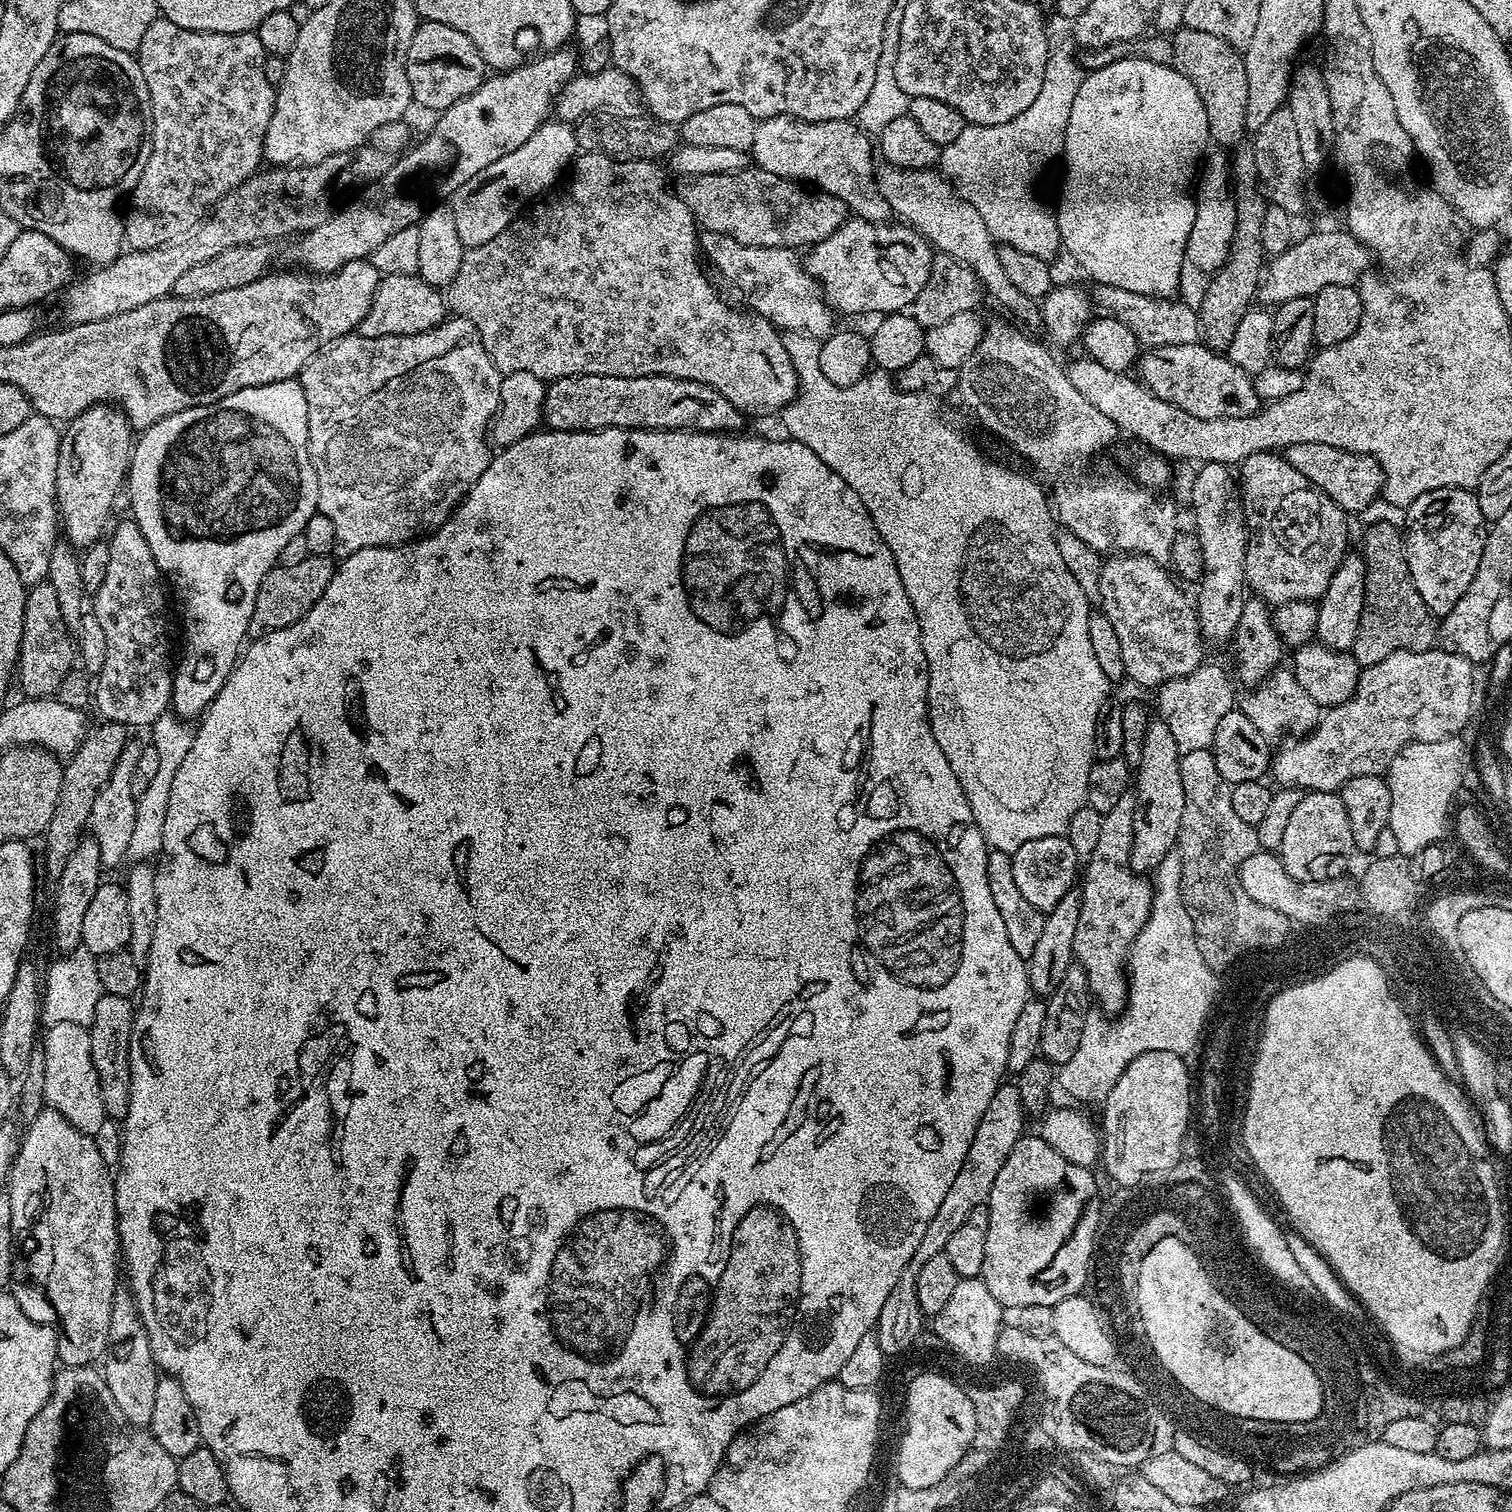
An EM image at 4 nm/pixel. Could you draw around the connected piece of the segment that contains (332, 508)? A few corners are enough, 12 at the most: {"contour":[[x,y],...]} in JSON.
{"contour":[[474,322],[343,336],[298,379],[344,556],[437,532],[502,373]]}

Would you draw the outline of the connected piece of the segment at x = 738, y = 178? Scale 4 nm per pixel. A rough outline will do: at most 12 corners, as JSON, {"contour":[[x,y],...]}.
{"contour":[[757,166],[680,176],[697,225],[739,244],[809,247],[841,199]]}

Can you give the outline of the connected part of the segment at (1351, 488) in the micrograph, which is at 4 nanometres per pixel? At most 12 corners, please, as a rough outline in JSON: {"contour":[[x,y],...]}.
{"contour":[[1322,442],[1282,455],[1345,514],[1384,491],[1372,456]]}

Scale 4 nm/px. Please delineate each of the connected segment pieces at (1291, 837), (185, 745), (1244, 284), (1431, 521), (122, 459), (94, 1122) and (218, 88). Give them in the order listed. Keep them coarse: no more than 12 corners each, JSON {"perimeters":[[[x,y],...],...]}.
{"perimeters":[[[1304,792],[1278,855],[1301,884],[1343,877],[1357,851],[1335,792]],[[167,712],[150,726],[159,769],[136,798],[129,853],[160,852],[170,786],[193,744],[183,719]],[[1247,143],[1230,156],[1236,232],[1200,296],[1203,343],[1227,350],[1257,299],[1266,201]],[[1467,488],[1408,507],[1410,578],[1433,616],[1474,579],[1489,525]],[[96,404],[63,429],[56,511],[83,550],[109,527],[134,429]],[[83,1024],[47,1025],[44,1102],[87,1136],[106,1124]],[[150,22],[152,153],[125,243],[192,229],[261,167],[255,32]]]}

